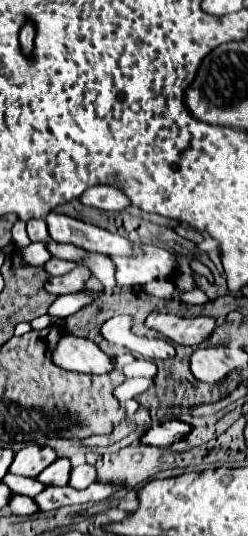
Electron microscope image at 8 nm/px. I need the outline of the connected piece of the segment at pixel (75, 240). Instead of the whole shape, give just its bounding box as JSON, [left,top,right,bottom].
[46,213,134,255]

